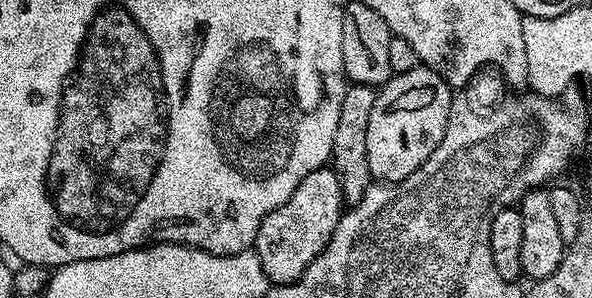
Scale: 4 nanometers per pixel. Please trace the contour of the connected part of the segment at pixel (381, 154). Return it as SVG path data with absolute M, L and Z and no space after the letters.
M414 67L385 82L375 99L375 107L371 107L371 120L367 122L367 163L374 182L407 179L432 155L447 131L453 94L450 82L428 67Z

